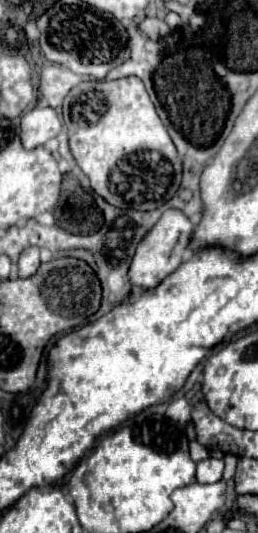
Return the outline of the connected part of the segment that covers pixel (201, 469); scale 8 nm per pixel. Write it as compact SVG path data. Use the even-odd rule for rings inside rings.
M205 458L201 462L197 462L197 482L201 484L213 484L219 482L223 476L223 460L217 458Z

